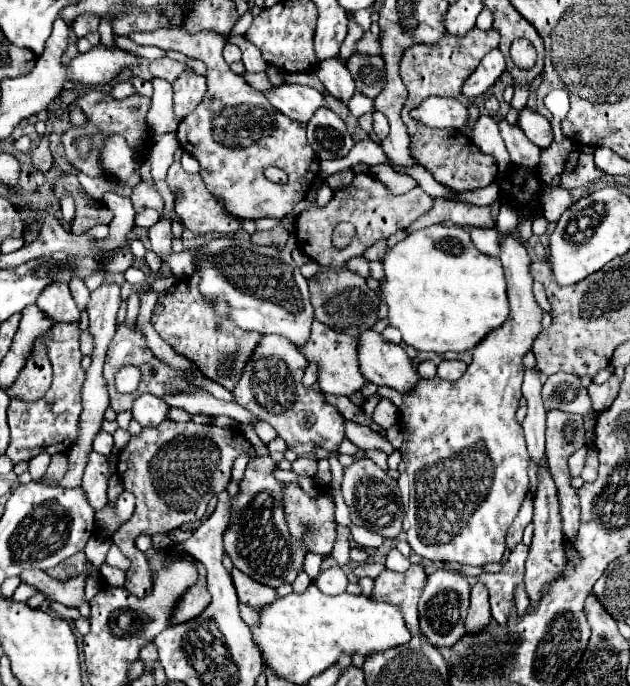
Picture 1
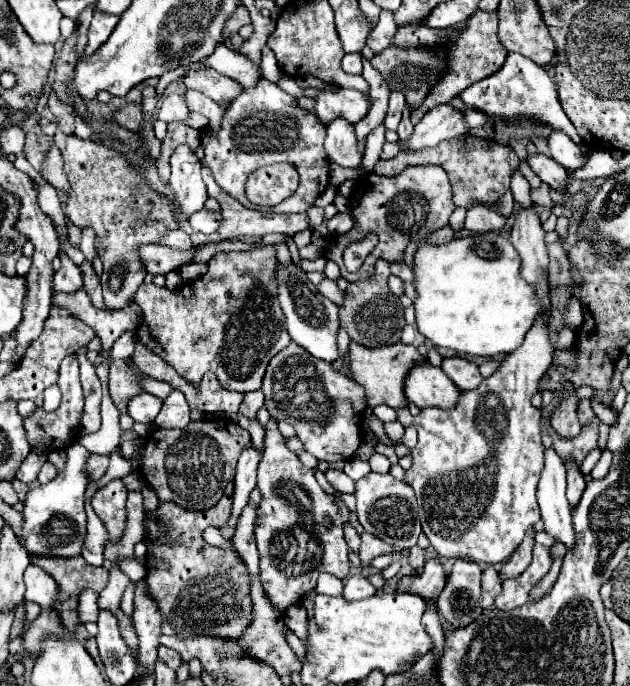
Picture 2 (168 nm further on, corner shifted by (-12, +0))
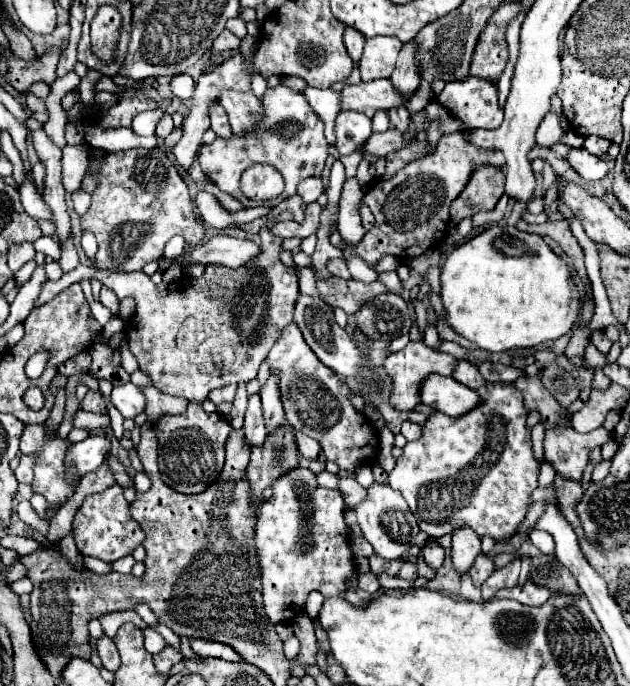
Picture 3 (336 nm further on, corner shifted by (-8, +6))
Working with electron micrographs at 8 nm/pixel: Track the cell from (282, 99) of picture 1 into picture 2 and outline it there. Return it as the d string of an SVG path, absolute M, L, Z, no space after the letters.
M340 89L338 93L324 93L316 99L316 111L322 123L332 119L348 119L350 123L358 123L368 115L372 107L370 95L352 89Z

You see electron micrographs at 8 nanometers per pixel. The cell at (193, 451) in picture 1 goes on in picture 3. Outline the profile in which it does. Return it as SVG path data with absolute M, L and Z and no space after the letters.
M190 403L184 415L164 415L154 423L158 437L158 467L162 481L178 493L196 495L206 491L222 473L224 445L232 425L218 413L206 415L200 403Z

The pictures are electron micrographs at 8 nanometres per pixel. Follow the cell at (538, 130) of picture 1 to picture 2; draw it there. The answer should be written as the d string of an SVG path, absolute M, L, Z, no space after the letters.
M552 131L548 137L548 147L552 153L552 159L558 161L562 167L566 167L568 171L576 171L580 167L586 165L588 155L584 155L580 151L580 147L562 131Z

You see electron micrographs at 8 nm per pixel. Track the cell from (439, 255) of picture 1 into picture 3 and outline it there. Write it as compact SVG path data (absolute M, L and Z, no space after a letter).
M492 225L466 243L452 249L442 263L440 275L440 299L444 305L444 323L478 345L484 351L510 351L520 347L536 347L546 341L554 341L570 331L576 323L578 313L578 287L572 281L568 263L562 261L554 251L544 243L540 235L518 231L508 225Z

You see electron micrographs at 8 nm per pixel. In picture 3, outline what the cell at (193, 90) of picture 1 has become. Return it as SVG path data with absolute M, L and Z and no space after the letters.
M210 103L208 113L210 113L210 123L212 123L210 129L212 129L218 137L224 137L224 139L226 139L228 135L232 135L232 129L230 129L230 125L228 125L228 117L226 117L224 109L220 109L218 103Z

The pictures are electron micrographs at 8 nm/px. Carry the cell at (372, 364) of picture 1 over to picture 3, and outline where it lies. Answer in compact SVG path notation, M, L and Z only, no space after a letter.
M430 373L420 383L420 399L424 405L430 405L432 409L450 417L468 413L468 409L472 409L472 405L476 405L478 401L476 391L460 385L452 377L444 377L438 373Z

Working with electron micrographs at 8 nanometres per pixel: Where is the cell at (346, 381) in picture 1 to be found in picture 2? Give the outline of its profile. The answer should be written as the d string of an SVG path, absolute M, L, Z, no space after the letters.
M350 343L352 379L366 389L368 407L376 407L380 403L390 405L394 411L408 407L408 399L406 399L406 393L404 393L404 379L406 379L406 375L410 373L412 367L416 367L418 363L424 363L424 361L426 361L426 357L420 355L414 345L396 343L392 347L366 349L358 343Z

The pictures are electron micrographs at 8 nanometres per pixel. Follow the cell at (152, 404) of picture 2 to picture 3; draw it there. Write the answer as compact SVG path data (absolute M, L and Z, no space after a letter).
M124 383L124 385L116 385L112 389L112 405L124 415L134 419L136 415L146 411L146 397L142 393L140 387L136 387L134 383Z

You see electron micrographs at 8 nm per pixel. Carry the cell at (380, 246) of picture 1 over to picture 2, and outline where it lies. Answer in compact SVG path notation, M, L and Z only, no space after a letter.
M378 261L372 279L350 283L350 287L346 289L344 305L340 307L342 327L348 331L348 335L354 343L362 343L368 349L398 343L400 335L402 335L402 329L406 325L404 307L400 305L400 297L390 293L388 277L390 277L390 263L388 261Z

